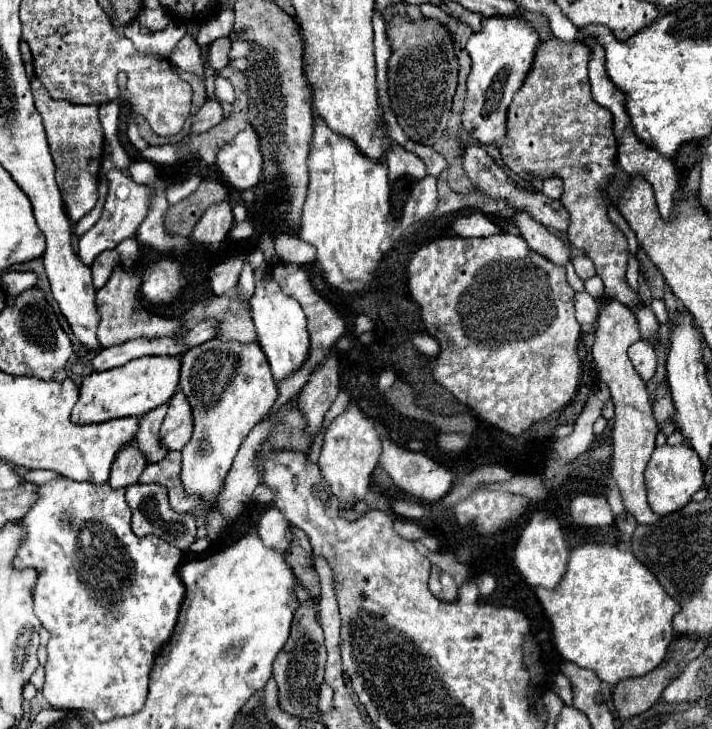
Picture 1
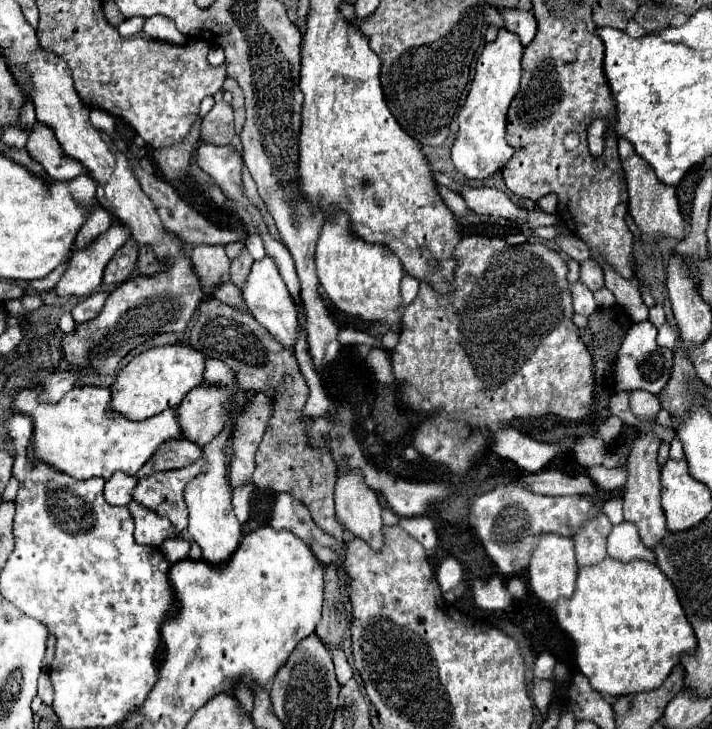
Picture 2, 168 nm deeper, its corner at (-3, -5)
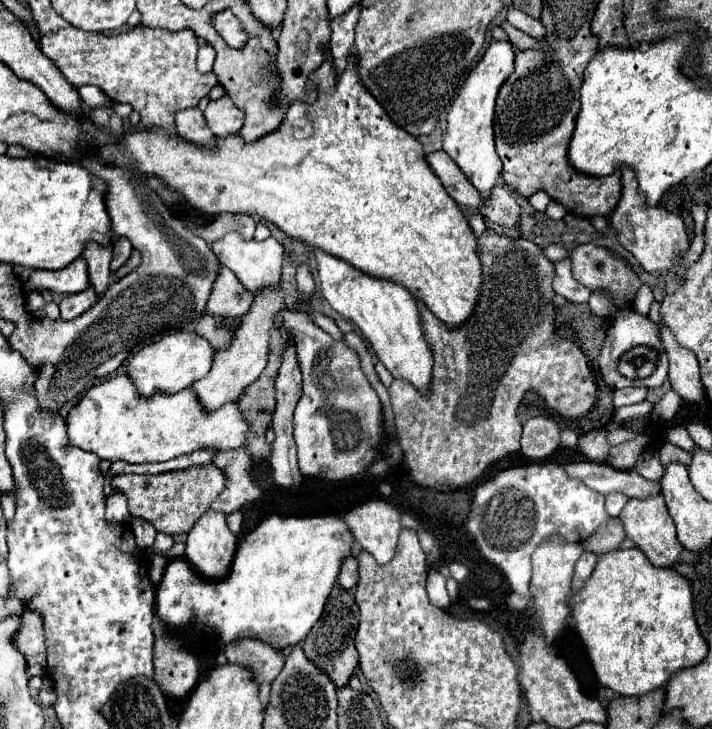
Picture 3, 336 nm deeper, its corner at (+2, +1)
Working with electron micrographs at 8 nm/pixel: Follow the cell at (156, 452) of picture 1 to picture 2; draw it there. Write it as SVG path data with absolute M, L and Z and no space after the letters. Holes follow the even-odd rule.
M174 438L170 442L164 442L154 458L150 458L136 474L136 478L146 478L154 472L160 472L160 470L174 470L174 468L180 468L180 466L186 466L186 464L192 464L196 462L198 458L202 456L200 452L200 446L194 446L192 442L184 440L184 438Z

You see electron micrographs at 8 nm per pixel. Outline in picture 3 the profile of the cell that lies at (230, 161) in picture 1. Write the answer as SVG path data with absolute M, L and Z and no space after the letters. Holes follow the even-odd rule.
M185 108L175 114L175 130L181 134L181 138L191 140L199 146L211 146L215 142L215 134L209 132L209 126L205 124L203 112L199 108Z

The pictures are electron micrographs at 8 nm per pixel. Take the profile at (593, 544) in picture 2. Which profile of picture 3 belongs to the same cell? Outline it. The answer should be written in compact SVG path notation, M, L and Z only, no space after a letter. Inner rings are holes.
M583 552L583 554L581 554L581 558L579 558L579 560L577 560L577 564L575 564L573 594L577 594L577 592L583 588L585 580L591 576L591 572L593 572L595 564L597 564L597 556L595 556L593 552Z

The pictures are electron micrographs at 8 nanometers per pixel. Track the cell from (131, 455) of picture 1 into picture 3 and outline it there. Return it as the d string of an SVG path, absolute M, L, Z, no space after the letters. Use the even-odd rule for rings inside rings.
M119 492L111 494L107 498L107 512L105 512L105 520L109 524L125 524L129 522L129 510L127 510L127 504L125 504L125 496L121 496Z

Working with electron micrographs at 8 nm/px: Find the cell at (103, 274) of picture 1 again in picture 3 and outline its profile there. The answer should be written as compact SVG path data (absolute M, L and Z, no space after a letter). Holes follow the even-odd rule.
M119 238L113 244L113 264L111 264L113 272L119 270L127 262L127 258L131 256L131 250L133 250L133 246L131 246L131 242L127 238Z

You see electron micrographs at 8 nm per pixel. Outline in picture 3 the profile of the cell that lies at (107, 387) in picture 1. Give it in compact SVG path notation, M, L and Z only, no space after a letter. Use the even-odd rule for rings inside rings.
M177 332L161 338L155 344L141 348L129 360L127 376L131 376L133 384L137 384L137 390L143 396L153 396L157 392L175 394L183 388L189 388L195 380L203 378L211 368L213 356L215 356L215 350L203 336L199 336L197 332Z

